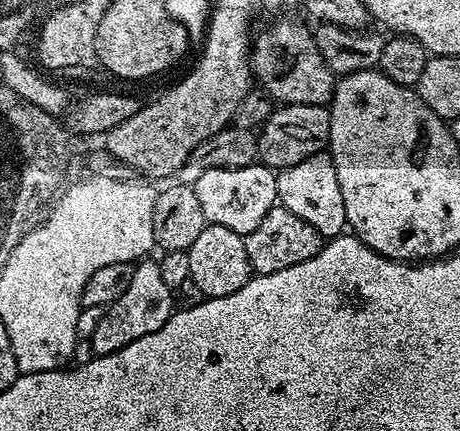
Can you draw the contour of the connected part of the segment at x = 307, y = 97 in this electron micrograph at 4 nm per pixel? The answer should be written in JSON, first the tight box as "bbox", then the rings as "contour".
{"bbox":[253,19,337,107],"contour":[[[279,19],[272,27],[267,27],[263,32],[256,34],[253,39],[253,75],[258,86],[276,104],[286,105],[317,105],[322,107],[330,104],[331,98],[335,96],[335,84],[337,76],[325,65],[325,57],[321,55],[321,49],[315,44],[315,36],[312,28],[298,23],[295,19]]]}

